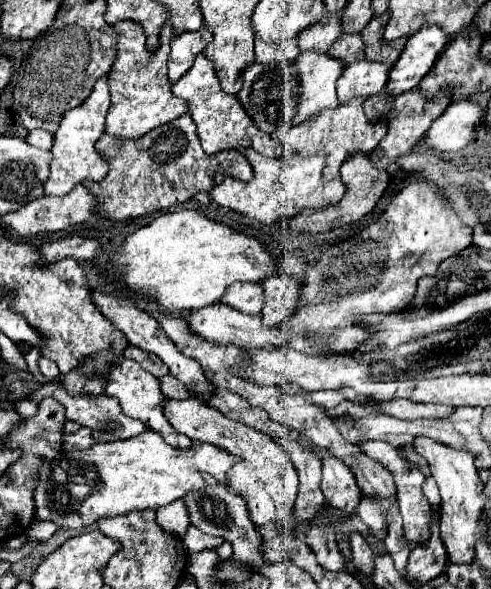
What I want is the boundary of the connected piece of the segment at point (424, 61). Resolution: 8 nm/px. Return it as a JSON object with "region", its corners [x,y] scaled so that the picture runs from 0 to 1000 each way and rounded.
{"region":[[[862,46],[853,59],[829,66],[817,97],[792,121],[792,138],[784,154],[796,165],[809,165],[845,151],[857,141],[857,134],[874,124],[894,90],[906,83],[906,76],[910,76],[910,59],[902,59],[894,46]]]}

